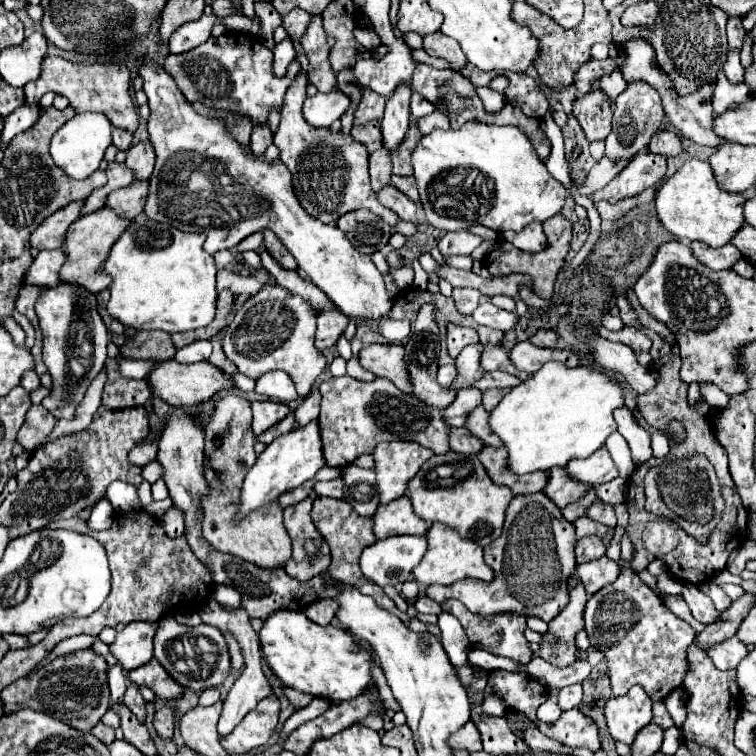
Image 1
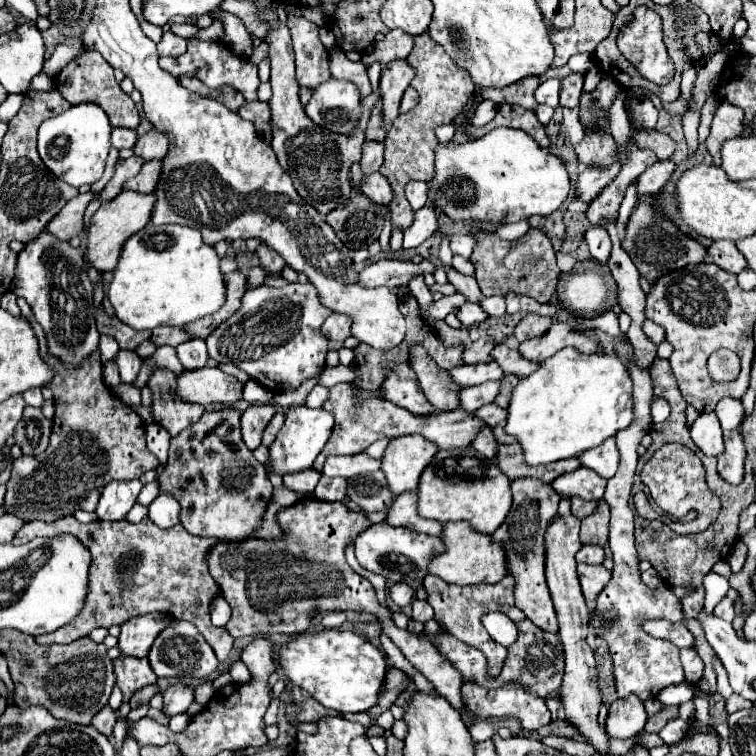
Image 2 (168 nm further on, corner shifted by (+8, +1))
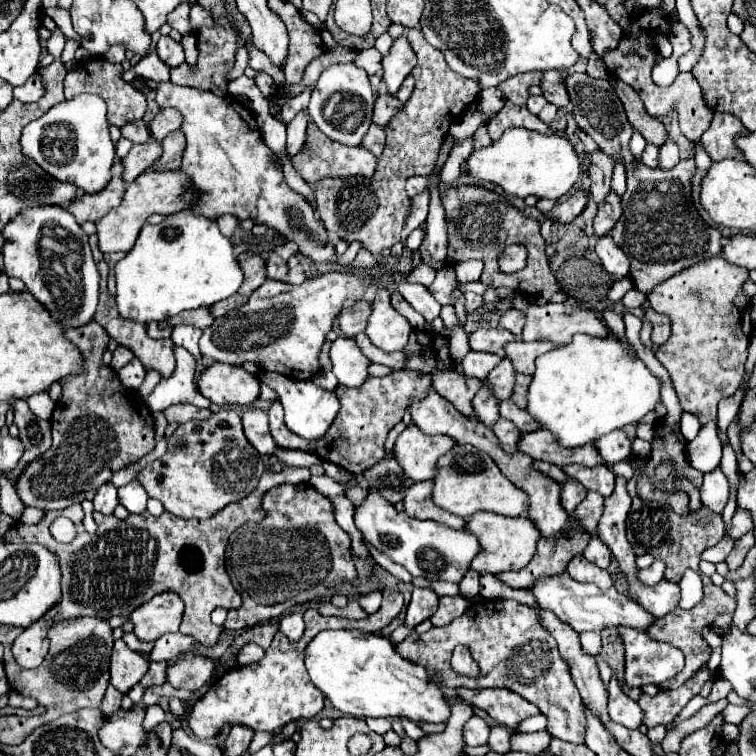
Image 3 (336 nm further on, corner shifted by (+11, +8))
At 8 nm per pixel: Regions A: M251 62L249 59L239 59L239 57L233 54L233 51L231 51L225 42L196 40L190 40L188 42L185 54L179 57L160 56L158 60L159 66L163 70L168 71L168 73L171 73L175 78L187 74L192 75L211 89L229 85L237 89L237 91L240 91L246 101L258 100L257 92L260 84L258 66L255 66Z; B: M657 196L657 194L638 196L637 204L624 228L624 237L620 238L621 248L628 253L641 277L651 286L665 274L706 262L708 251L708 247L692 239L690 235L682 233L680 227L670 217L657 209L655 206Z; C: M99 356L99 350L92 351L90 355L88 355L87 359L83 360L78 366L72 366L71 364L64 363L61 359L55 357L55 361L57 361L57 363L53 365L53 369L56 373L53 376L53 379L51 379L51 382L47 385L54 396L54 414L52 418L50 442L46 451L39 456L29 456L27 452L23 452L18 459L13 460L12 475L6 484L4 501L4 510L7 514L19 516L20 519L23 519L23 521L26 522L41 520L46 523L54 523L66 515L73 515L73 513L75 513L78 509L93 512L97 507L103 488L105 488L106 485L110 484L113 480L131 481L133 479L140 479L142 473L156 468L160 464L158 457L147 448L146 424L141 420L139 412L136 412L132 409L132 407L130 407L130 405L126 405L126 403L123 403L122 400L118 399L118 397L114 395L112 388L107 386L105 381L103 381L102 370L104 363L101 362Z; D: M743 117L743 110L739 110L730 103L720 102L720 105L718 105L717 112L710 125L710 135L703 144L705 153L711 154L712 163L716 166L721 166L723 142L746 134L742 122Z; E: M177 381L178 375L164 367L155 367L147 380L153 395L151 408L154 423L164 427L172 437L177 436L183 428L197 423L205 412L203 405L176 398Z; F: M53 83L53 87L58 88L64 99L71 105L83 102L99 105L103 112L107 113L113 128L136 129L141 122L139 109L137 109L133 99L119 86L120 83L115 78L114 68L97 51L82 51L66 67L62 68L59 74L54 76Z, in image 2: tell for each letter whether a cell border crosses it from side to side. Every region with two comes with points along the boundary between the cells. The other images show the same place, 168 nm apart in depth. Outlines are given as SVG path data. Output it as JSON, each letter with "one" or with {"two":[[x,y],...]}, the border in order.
{"A":"one","B":"one","C":"one","D":"one","E":"one","F":"one"}

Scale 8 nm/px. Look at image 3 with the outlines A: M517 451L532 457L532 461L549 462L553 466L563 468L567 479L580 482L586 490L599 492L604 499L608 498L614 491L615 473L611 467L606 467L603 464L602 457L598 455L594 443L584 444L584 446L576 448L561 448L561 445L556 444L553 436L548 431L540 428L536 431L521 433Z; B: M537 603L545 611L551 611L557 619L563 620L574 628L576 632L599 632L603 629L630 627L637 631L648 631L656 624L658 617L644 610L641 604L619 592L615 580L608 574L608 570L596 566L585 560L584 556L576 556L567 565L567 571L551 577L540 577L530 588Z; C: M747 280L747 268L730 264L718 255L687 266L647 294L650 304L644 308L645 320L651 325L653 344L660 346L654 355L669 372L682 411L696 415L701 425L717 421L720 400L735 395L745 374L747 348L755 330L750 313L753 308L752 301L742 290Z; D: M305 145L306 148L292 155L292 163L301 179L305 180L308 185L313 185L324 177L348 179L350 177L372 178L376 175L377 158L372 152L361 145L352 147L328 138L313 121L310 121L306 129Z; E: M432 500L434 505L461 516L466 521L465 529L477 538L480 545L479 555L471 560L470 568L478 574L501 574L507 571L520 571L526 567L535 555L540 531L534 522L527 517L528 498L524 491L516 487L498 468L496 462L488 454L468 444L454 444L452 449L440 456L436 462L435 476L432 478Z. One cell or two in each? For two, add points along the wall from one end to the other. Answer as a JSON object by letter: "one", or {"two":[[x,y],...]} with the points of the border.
{"A":{"two":[[602,464],[598,463],[589,466],[581,463],[569,463],[563,468]]},"B":{"two":[[567,571],[573,579],[593,583],[602,589],[607,589],[614,584]]},"C":{"two":[[649,306],[658,313],[662,313],[670,321],[670,334],[659,345]]},"D":"one","E":{"two":[[526,515],[508,516],[480,510],[476,511],[467,521]]}}

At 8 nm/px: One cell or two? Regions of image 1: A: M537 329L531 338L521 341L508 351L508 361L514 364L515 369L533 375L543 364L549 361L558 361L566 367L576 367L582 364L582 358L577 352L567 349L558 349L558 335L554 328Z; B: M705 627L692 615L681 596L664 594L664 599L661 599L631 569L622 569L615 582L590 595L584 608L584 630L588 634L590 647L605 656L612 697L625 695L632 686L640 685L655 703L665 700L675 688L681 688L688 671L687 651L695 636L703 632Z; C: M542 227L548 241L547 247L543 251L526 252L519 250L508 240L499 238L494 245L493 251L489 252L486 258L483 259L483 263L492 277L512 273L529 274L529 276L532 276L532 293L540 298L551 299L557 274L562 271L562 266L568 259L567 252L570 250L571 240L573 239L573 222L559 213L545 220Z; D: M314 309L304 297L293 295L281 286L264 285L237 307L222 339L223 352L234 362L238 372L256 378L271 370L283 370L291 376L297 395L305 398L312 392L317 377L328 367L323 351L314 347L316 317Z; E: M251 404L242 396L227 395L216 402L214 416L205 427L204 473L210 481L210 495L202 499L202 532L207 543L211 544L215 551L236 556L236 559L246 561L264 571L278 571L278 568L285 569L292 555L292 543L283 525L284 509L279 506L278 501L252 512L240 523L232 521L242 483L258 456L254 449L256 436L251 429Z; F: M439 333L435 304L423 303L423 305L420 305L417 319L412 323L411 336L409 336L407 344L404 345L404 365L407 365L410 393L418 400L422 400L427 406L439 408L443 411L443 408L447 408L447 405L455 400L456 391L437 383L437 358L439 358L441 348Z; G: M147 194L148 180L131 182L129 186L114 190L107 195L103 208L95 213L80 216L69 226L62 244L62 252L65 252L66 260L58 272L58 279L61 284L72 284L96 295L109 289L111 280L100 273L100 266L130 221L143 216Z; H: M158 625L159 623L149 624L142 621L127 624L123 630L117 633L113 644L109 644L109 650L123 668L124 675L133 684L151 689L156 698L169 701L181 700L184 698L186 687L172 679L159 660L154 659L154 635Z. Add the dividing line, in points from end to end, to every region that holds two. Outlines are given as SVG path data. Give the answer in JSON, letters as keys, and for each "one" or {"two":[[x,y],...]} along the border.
{"A":{"two":[[528,341],[539,347],[554,347],[557,349]]},"B":{"two":[[663,599],[662,601],[678,617],[683,619],[696,634]]},"C":"one","D":"one","E":"one","F":"one","G":{"two":[[104,207],[109,207],[117,215],[129,221]]},"H":{"two":[[153,659],[149,659],[126,675]]}}

